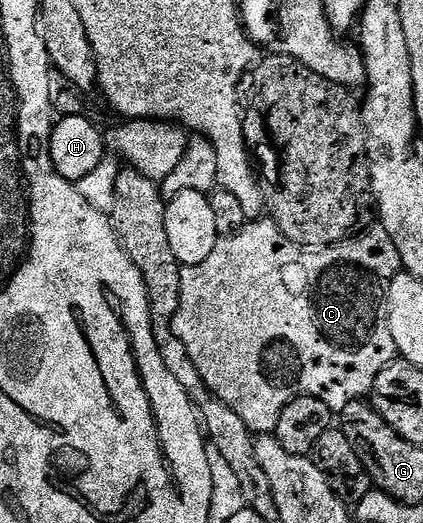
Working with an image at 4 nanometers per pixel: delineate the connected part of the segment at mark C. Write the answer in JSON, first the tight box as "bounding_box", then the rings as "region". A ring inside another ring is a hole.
{"bounding_box":[173,218,402,434],"region":[[[262,218],[246,223],[241,231],[234,236],[218,239],[215,250],[211,250],[208,258],[203,262],[182,267],[181,293],[179,294],[179,310],[173,319],[173,329],[178,338],[187,346],[187,354],[191,362],[195,362],[195,370],[199,370],[199,378],[211,390],[213,396],[220,398],[254,434],[273,434],[277,431],[279,414],[283,414],[285,407],[295,398],[310,396],[319,398],[334,413],[344,413],[345,407],[351,403],[368,397],[373,390],[375,378],[394,360],[398,359],[395,338],[391,338],[391,326],[389,315],[385,309],[387,290],[391,282],[402,271],[399,250],[395,250],[395,242],[387,234],[387,230],[380,226],[370,227],[368,230],[348,239],[343,244],[334,244],[327,248],[303,248],[299,244],[293,244],[282,234],[277,225],[268,218]]]}

